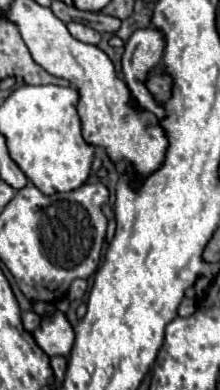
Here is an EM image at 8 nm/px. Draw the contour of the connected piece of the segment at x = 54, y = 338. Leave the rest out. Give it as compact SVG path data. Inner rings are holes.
M55 312L51 318L43 320L41 326L33 330L33 338L47 356L67 356L75 340L73 328L61 312Z

